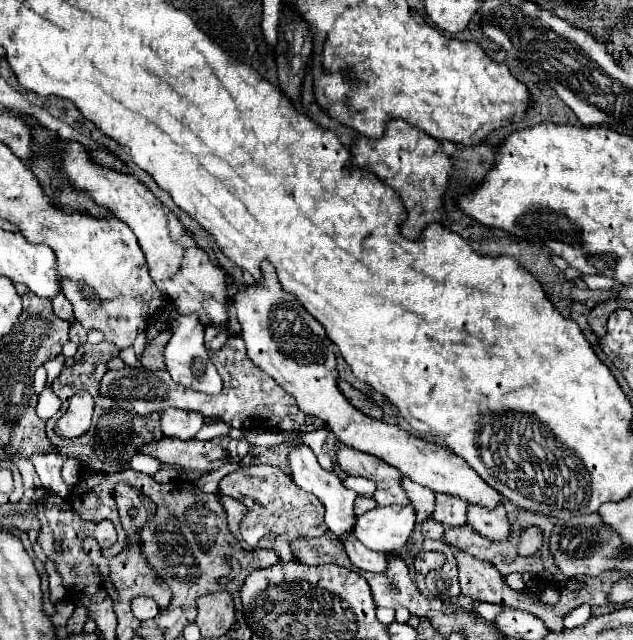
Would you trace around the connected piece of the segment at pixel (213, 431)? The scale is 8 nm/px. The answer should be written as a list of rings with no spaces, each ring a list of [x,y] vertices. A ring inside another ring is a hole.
[[[219,421],[219,423],[203,425],[203,429],[195,435],[195,439],[213,439],[213,437],[219,437],[219,435],[227,435],[229,431],[231,431],[231,427]]]

